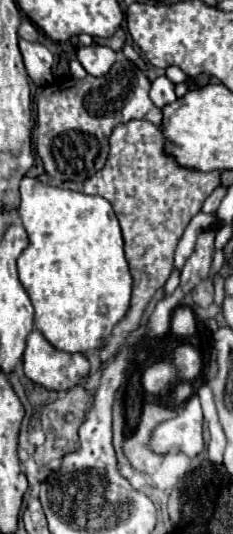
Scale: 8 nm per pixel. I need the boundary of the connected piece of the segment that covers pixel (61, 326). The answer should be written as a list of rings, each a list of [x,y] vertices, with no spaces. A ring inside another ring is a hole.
[[[23,177],[19,185],[19,193],[21,193],[19,215],[29,235],[29,245],[19,255],[17,269],[19,269],[19,279],[31,297],[35,310],[35,327],[59,351],[77,353],[77,351],[103,347],[115,325],[123,319],[129,309],[131,285],[133,285],[129,265],[123,255],[121,227],[113,213],[111,203],[103,197],[91,197],[61,187],[47,187],[35,177]],[[85,287],[91,287],[91,291],[87,291],[89,295],[83,301]]]

